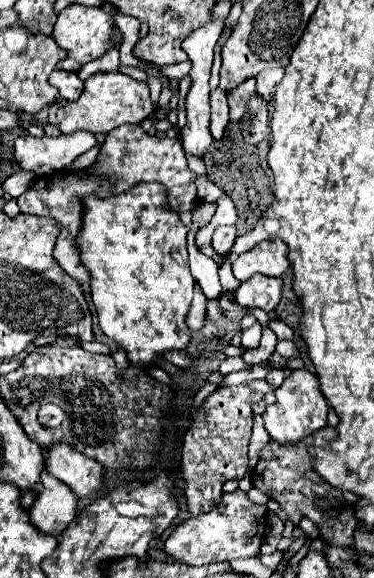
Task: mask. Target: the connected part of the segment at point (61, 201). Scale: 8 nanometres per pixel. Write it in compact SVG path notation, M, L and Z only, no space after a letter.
M139 124L137 126L119 126L117 130L111 130L101 146L101 152L95 160L95 166L91 172L77 174L77 172L57 172L51 176L41 176L35 180L35 184L23 192L17 198L17 204L21 212L35 214L35 216L49 216L57 218L61 224L61 234L55 244L55 258L61 264L61 268L75 278L79 284L89 284L91 274L81 262L81 252L77 246L77 234L81 232L81 220L83 220L83 198L85 196L113 196L123 194L125 190L135 188L139 182L159 182L167 190L167 204L173 212L183 214L191 212L199 204L197 194L197 174L191 172L187 166L187 158L181 148L179 138L157 138L149 136Z

